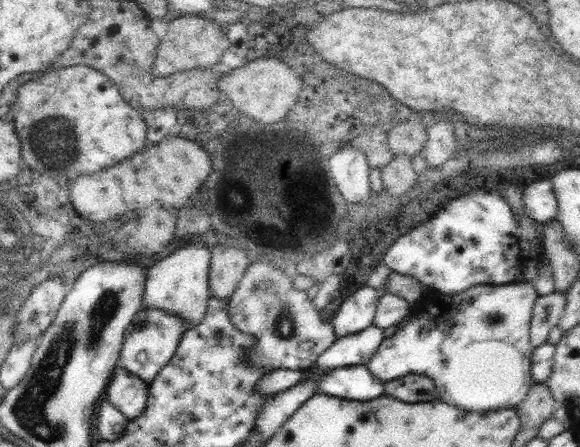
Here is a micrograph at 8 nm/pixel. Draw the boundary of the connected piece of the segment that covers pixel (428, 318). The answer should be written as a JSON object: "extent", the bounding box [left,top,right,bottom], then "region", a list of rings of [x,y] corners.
{"extent":[367,281,539,413],"region":[[[511,281],[505,285],[473,285],[455,295],[429,291],[427,301],[421,301],[421,305],[417,305],[417,315],[413,315],[393,337],[381,341],[375,355],[367,363],[367,369],[385,383],[407,373],[425,373],[433,379],[439,399],[465,411],[483,413],[503,407],[513,409],[527,397],[527,391],[535,385],[535,379],[531,377],[533,345],[529,325],[537,299],[539,295],[529,281]]]}

